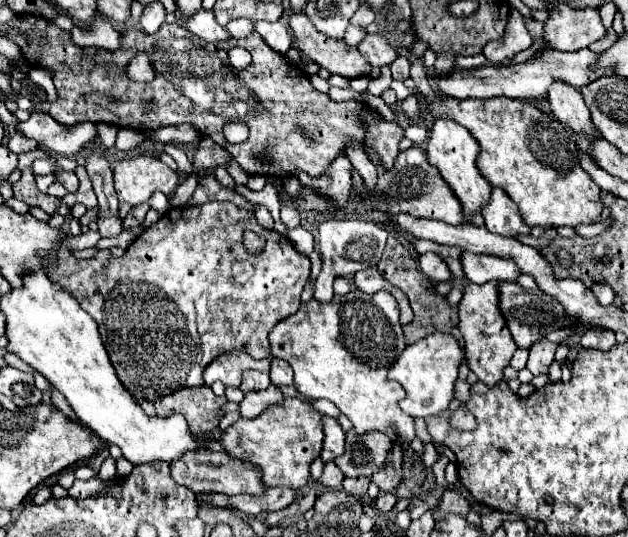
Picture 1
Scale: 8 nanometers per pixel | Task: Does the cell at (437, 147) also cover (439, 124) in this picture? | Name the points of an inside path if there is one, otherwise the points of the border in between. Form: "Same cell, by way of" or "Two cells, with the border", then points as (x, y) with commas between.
Same cell, by way of (439, 136)

